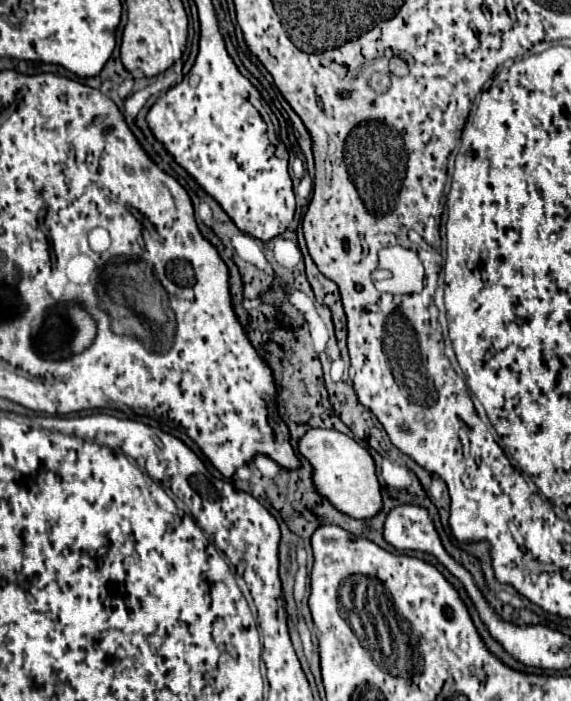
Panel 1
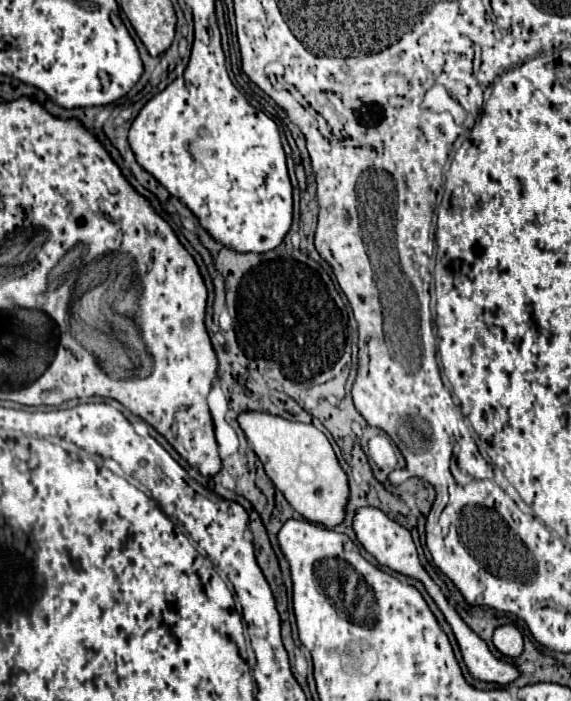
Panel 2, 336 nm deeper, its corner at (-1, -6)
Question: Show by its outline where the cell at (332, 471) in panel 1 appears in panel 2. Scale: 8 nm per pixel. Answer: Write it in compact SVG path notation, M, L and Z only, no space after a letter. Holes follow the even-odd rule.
M244 412L238 416L238 422L248 438L248 444L262 460L266 474L296 512L326 528L334 528L346 520L346 506L350 498L348 476L342 470L330 440L316 426L290 422L264 412Z

